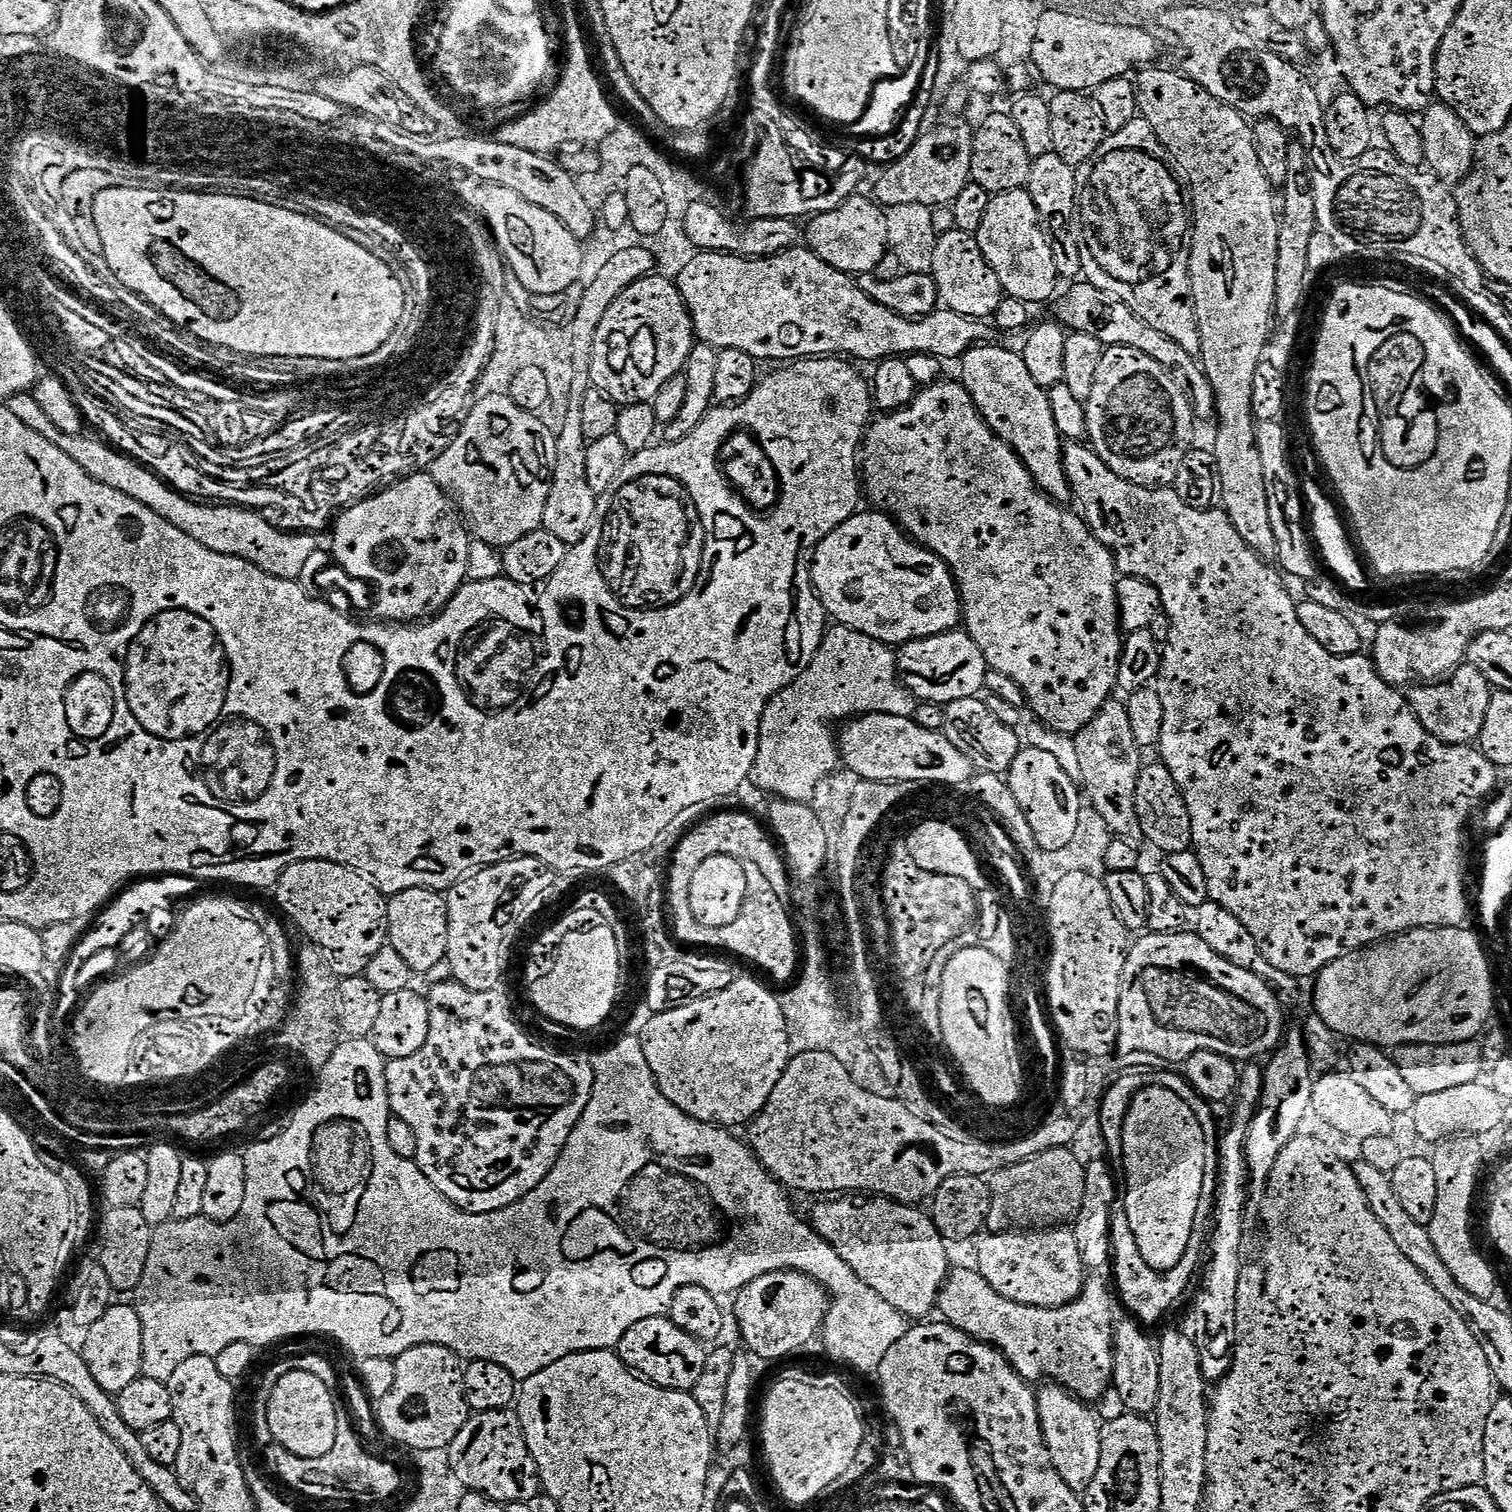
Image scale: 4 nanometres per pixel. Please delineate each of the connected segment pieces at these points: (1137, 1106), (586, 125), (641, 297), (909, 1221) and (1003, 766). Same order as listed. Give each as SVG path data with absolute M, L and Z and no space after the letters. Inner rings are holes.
M1149 1086L1141 1087L1132 1099L1130 1110L1124 1118L1124 1180L1122 1176L1123 1215L1129 1220L1129 1228L1137 1239L1138 1250L1148 1267L1172 1274L1184 1260L1192 1244L1192 1231L1196 1228L1196 1215L1202 1211L1203 1174L1206 1172L1206 1138L1202 1138L1202 1126L1194 1118L1190 1106L1170 1094L1170 1090Z
M593 57L584 60L584 64L568 64L566 74L555 81L556 89L549 100L544 100L533 112L520 116L517 120L501 123L504 129L504 142L518 146L522 150L559 153L568 144L595 145L616 129L618 116L596 77Z
M659 274L643 276L636 280L606 310L594 334L592 365L588 371L591 387L602 390L618 406L646 404L670 382L670 378L681 375L694 347L692 319L680 296L680 289L671 279Z
M848 1198L821 1200L824 1201L812 1208L812 1228L838 1250L856 1277L909 1321L931 1317L928 1315L937 1311L940 1292L950 1275L949 1245L934 1226L931 1215L891 1198L868 1198L864 1205L851 1204Z
M971 696L950 702L944 709L943 734L956 750L962 750L977 773L989 772L1003 777L1014 766L1014 758L1022 750L1022 736L1006 722L994 718L983 699ZM1020 735L1020 736L1019 736ZM1021 740L1021 744L1020 744Z

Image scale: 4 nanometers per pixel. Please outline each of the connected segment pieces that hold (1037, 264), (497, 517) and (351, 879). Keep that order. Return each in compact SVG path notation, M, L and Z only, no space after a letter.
M1024 188L1001 192L992 196L986 218L975 233L986 262L998 274L998 282L1005 293L1018 298L1023 304L1035 306L1048 300L1056 292L1058 277L1048 239L1038 218L1038 210Z
M508 394L482 397L475 403L463 417L460 433L430 464L430 475L456 505L471 535L503 550L543 525L556 437L537 413L520 408Z
M303 860L291 864L276 881L275 892L280 903L279 911L285 917L288 915L312 939L309 941L328 957L341 978L361 975L370 966L370 958L388 944L388 900L377 884L347 864L335 864L329 860Z

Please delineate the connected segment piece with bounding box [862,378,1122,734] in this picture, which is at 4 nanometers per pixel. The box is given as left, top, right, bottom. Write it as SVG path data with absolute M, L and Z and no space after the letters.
M947 378L941 379L937 383L929 384L921 387L917 391L916 396L912 399L911 404L907 408L900 408L896 412L889 412L881 415L879 418L871 421L870 427L867 429L864 437L864 443L862 445L862 480L866 485L866 492L872 495L873 505L880 506L884 500L884 492L888 495L888 500L892 504L897 504L896 512L894 516L897 521L902 525L905 532L912 537L918 544L924 545L925 548L930 549L934 554L938 554L944 561L948 563L949 568L952 570L953 576L956 578L956 585L960 587L960 599L962 601L962 620L966 625L966 631L968 635L974 638L974 642L978 642L978 646L982 650L982 654L986 658L989 669L993 673L1001 672L1008 680L1013 680L1018 687L1024 691L1024 696L1028 699L1028 704L1032 707L1032 712L1037 721L1041 724L1047 724L1049 728L1058 730L1059 732L1066 732L1069 734L1075 734L1083 730L1093 718L1098 714L1100 707L1110 699L1116 688L1116 675L1118 674L1118 662L1120 661L1120 649L1122 647L1122 629L1120 627L1120 607L1116 605L1116 582L1118 579L1118 573L1116 571L1116 559L1112 557L1112 552L1106 546L1102 546L1102 542L1098 542L1098 538L1093 534L1092 529L1088 527L1088 523L1085 522L1083 515L1079 511L1071 512L1068 506L1061 507L1057 501L1052 497L1046 495L1044 491L1037 486L1034 482L1034 478L1023 462L1020 461L1020 456L1017 455L1015 450L1009 446L1005 440L998 438L990 430L990 426L985 420L980 417L980 412L974 406L974 402L970 398L970 394L964 389L963 383L957 382L955 379L947 380Z

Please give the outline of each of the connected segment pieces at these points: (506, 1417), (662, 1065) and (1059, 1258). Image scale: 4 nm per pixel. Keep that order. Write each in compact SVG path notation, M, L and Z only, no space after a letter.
M503 1408L489 1412L472 1412L466 1426L458 1430L454 1442L448 1445L446 1451L450 1458L450 1466L454 1466L454 1474L458 1474L458 1482L462 1482L462 1486L467 1491L477 1492L502 1505L514 1502L532 1504L541 1495L540 1475L534 1458L526 1446L522 1422L516 1416L515 1411Z
M738 976L716 995L698 999L674 1010L657 1012L638 1039L660 1093L692 1120L735 1128L751 1123L764 1108L792 1057L788 1014L781 1002L762 984Z
M1067 1227L994 1232L985 1235L980 1242L975 1263L982 1278L986 1278L1002 1298L1031 1304L1033 1308L1060 1308L1072 1303L1084 1290L1084 1259L1078 1250L1075 1231Z

